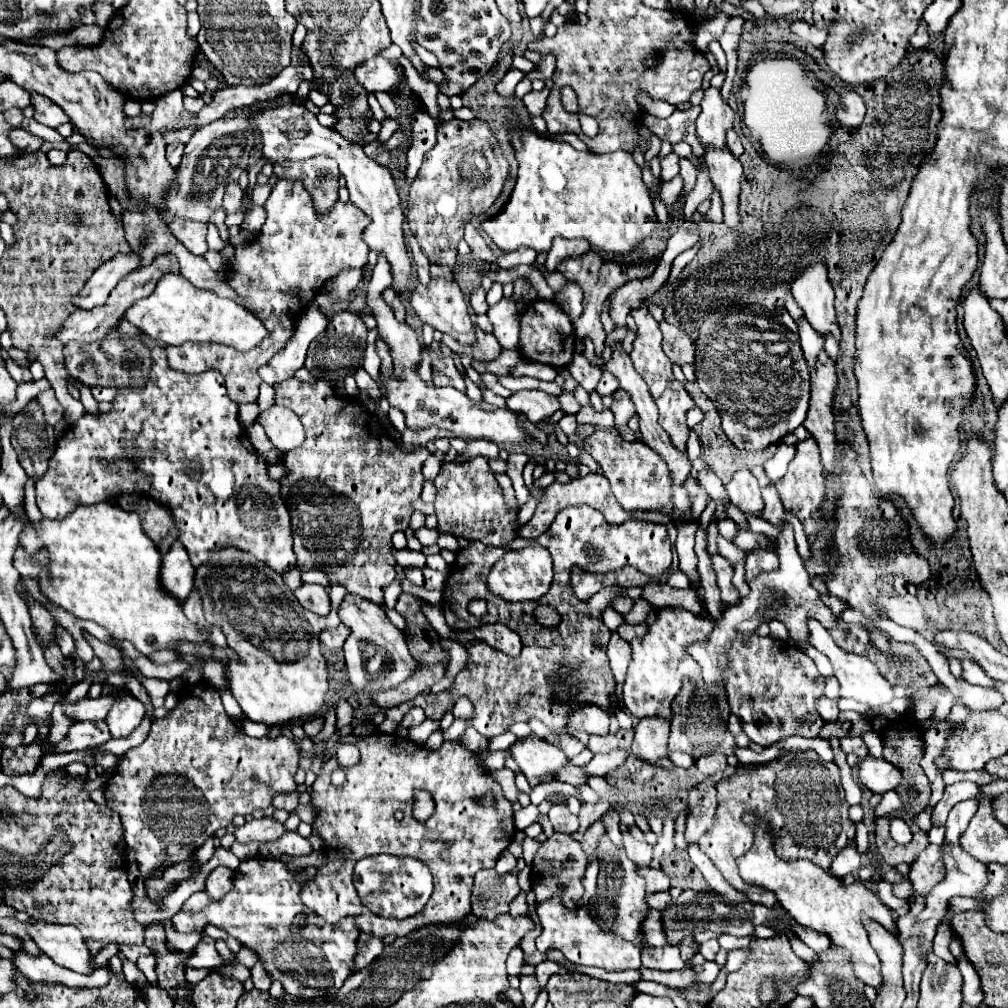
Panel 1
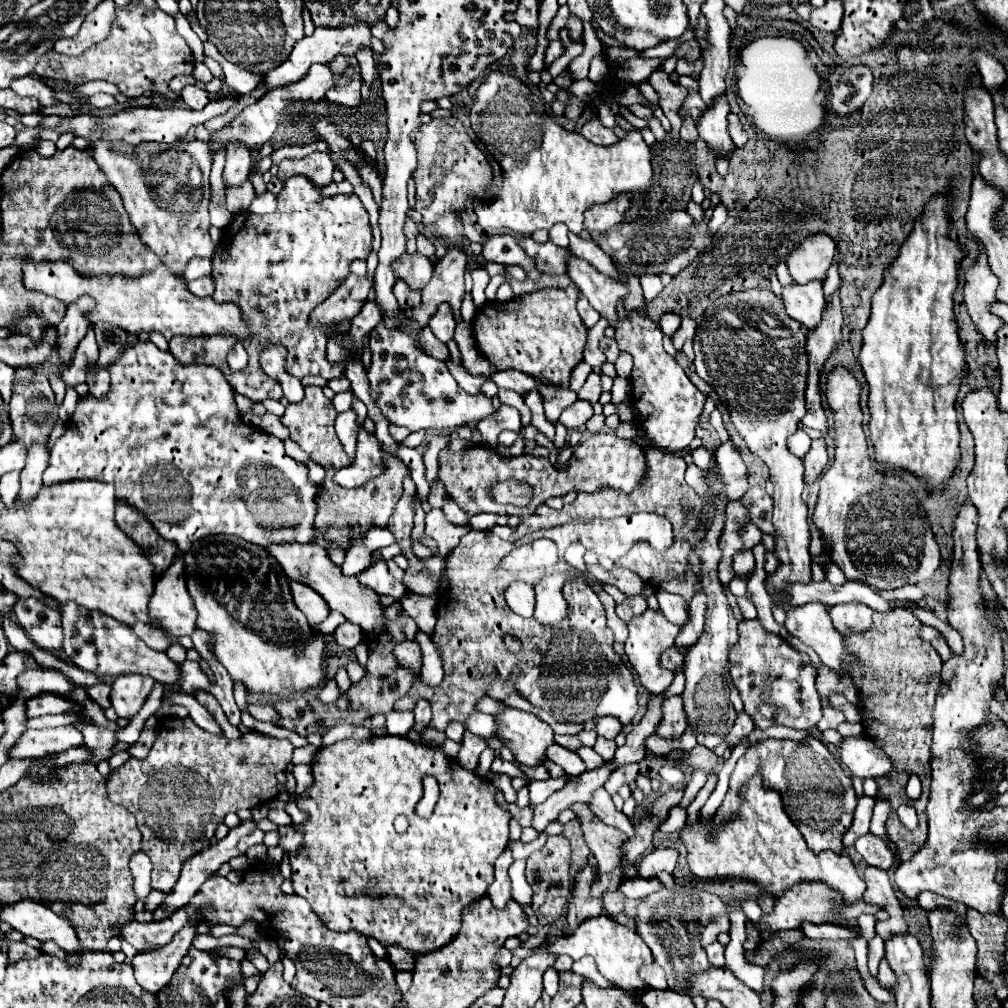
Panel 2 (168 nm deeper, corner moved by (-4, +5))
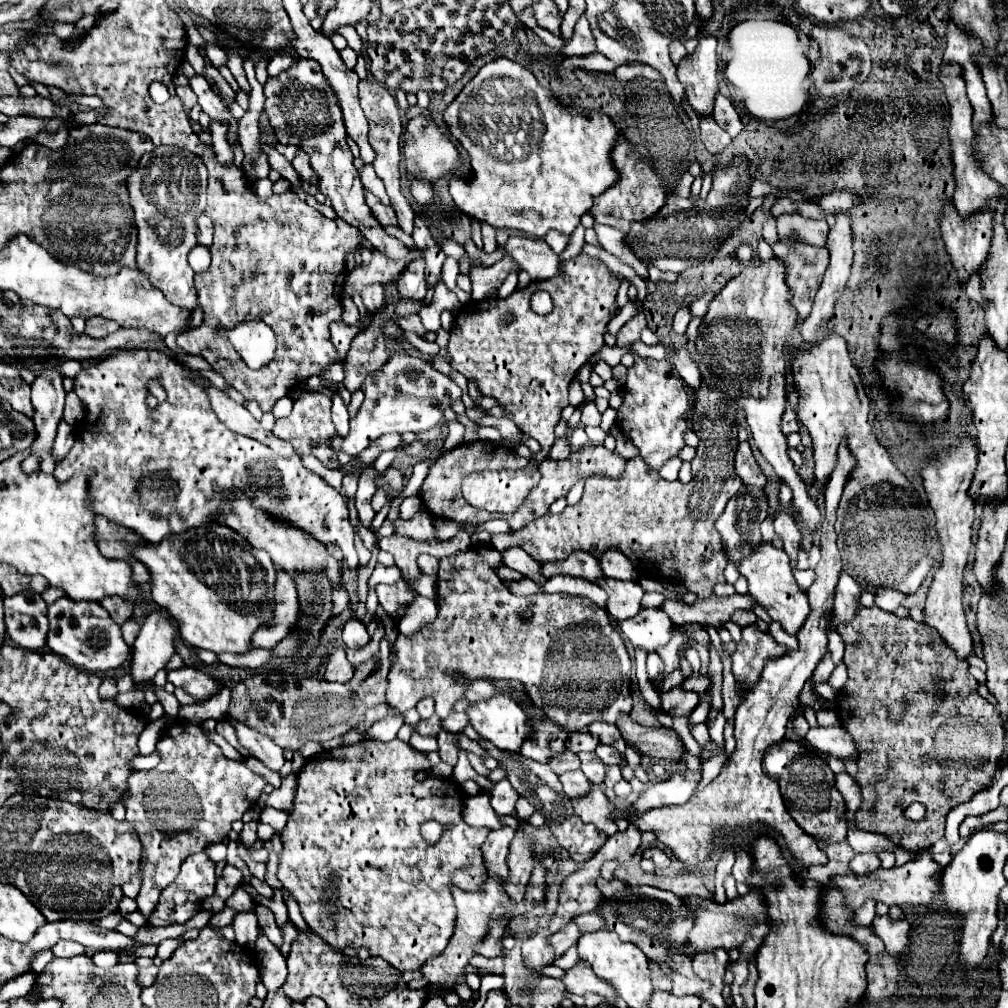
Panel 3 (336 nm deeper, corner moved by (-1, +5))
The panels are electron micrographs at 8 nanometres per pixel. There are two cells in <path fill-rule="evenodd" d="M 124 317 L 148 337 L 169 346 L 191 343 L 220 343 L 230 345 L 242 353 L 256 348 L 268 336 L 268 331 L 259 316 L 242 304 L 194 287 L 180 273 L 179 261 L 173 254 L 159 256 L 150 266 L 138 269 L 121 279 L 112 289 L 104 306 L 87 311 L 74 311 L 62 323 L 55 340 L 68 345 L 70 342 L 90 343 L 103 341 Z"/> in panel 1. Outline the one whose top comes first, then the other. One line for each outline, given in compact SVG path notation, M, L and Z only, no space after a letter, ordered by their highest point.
M173 254L159 256L150 266L139 266L138 269L135 269L118 282L116 287L110 292L104 306L99 306L92 310L74 311L71 313L71 316L66 318L66 321L62 323L60 331L55 333L55 340L61 343L62 346L66 346L70 342L82 344L103 341L105 336L109 335L109 333L115 329L119 319L122 318L123 313L125 313L126 308L128 308L132 302L148 297L148 294L152 293L152 290L156 287L156 284L158 284L158 280L169 273L181 275L179 261Z
M169 273L158 280L148 297L132 302L122 317L140 329L148 337L169 346L191 343L220 343L230 345L242 353L256 348L268 336L268 331L259 316L242 304L194 287L184 276Z

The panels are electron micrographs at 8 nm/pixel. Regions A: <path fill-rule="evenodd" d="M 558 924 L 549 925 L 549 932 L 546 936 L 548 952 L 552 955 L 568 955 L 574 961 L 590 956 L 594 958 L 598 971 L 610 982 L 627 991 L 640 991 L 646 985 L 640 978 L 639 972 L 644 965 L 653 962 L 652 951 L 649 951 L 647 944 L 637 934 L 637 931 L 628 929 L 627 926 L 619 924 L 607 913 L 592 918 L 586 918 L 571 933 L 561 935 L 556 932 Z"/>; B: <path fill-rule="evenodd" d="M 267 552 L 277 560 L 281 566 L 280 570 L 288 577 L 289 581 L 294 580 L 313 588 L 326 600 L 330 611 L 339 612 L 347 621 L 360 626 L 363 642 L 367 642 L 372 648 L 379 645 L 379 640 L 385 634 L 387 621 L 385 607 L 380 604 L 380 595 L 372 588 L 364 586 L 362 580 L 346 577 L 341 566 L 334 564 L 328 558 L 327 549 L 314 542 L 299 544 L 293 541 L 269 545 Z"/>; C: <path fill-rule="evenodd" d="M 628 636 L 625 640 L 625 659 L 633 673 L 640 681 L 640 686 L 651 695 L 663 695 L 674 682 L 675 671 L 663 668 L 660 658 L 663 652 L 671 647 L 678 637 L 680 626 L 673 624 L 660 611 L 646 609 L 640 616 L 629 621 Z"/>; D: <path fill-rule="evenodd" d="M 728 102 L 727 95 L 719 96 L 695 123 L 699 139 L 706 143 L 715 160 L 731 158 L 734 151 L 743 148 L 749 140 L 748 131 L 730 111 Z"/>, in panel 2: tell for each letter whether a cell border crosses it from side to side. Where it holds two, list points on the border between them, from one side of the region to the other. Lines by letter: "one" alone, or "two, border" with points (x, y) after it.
A: one
B: one
C: one
D: two, border (730, 112), (726, 116), (726, 129), (737, 147)

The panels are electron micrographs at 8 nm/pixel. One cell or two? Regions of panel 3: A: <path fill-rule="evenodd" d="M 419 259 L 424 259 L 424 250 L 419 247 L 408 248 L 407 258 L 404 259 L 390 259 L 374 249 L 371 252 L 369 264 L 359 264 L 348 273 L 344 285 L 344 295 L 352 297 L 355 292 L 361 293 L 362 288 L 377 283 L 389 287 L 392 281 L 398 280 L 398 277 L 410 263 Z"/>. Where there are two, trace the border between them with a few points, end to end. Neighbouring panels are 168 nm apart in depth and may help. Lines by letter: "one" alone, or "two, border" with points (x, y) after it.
A: one

